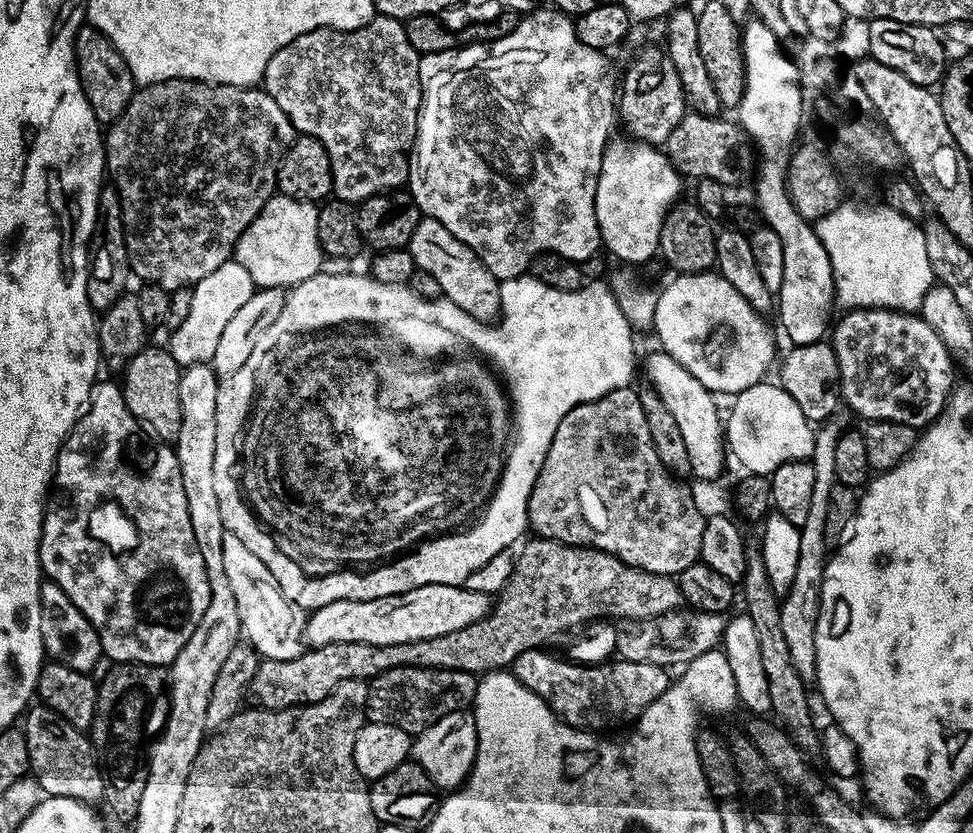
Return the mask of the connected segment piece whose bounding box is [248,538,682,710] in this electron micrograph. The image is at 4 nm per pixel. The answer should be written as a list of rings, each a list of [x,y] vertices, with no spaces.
[[[532,538],[532,541],[515,557],[515,568],[508,584],[499,593],[494,607],[487,616],[462,630],[454,630],[438,638],[426,638],[418,642],[405,644],[371,644],[370,642],[338,642],[321,648],[312,648],[298,658],[289,660],[261,659],[254,678],[248,683],[248,696],[259,707],[269,710],[298,708],[305,704],[322,702],[339,684],[348,680],[370,682],[378,674],[391,668],[414,666],[415,668],[445,668],[462,670],[473,674],[487,674],[507,669],[526,650],[544,648],[555,636],[576,628],[579,624],[588,626],[601,618],[625,616],[625,621],[653,619],[660,614],[675,612],[681,607],[682,599],[677,581],[671,576],[654,574],[631,567],[612,555],[611,552],[599,552],[597,548],[585,548],[563,544],[561,540]]]

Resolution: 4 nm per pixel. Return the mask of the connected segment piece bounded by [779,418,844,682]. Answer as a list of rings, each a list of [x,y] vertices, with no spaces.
[[[837,418],[831,419],[829,424],[823,425],[822,430],[815,431],[813,454],[814,491],[810,502],[810,511],[806,522],[800,528],[799,554],[797,573],[794,574],[793,585],[780,605],[780,626],[783,637],[788,645],[790,656],[796,672],[805,682],[816,679],[817,647],[814,646],[814,634],[817,632],[818,614],[821,608],[821,586],[824,570],[827,564],[828,545],[825,542],[826,508],[829,505],[830,490],[835,484],[834,447],[837,445],[844,425]]]

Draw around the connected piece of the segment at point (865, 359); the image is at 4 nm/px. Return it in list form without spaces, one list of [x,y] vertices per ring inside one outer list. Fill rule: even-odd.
[[[854,308],[843,313],[845,316],[835,321],[834,331],[830,336],[830,343],[836,349],[838,358],[838,370],[840,371],[840,382],[838,385],[839,395],[857,412],[858,415],[864,416],[865,421],[869,420],[889,420],[890,422],[902,422],[906,426],[917,430],[923,430],[928,425],[935,422],[941,412],[948,407],[948,398],[952,395],[954,381],[952,381],[952,364],[954,368],[954,357],[948,348],[942,342],[942,338],[932,327],[928,325],[919,315],[893,310],[890,308]]]

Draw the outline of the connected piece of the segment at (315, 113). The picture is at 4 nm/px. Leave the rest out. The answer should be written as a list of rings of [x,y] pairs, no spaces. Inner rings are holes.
[[[377,14],[358,30],[310,30],[282,46],[282,50],[270,58],[264,71],[263,91],[269,92],[278,106],[282,106],[297,133],[322,142],[330,158],[335,199],[359,202],[407,185],[408,165],[416,143],[416,123],[422,107],[420,57],[421,53],[410,46],[401,21]]]

